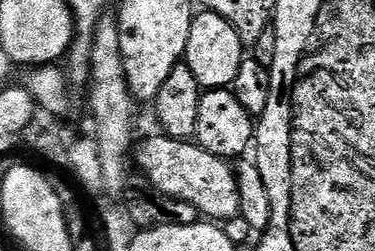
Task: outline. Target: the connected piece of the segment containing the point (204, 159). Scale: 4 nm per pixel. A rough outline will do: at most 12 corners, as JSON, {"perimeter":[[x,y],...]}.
{"perimeter":[[195,141],[137,146],[143,178],[201,216],[240,214],[236,168]]}

